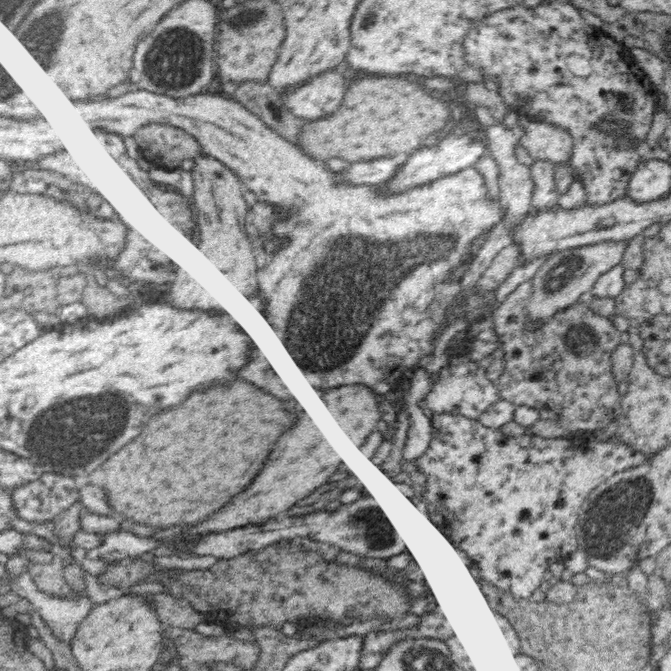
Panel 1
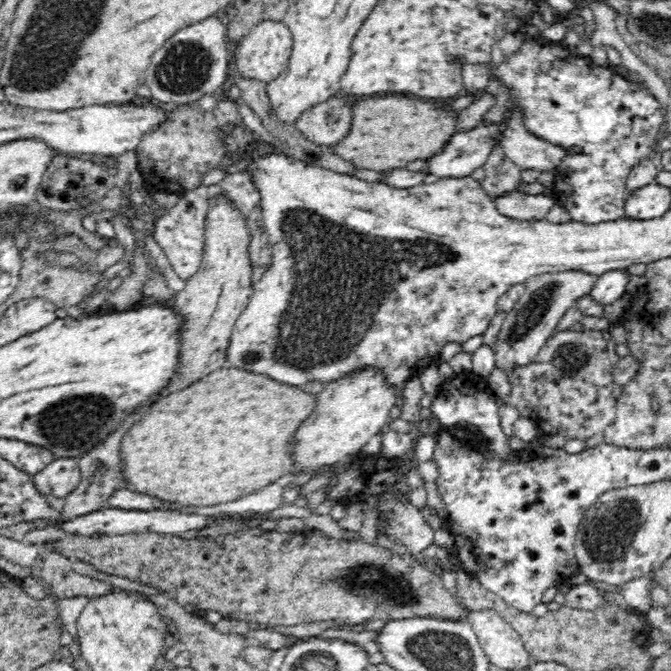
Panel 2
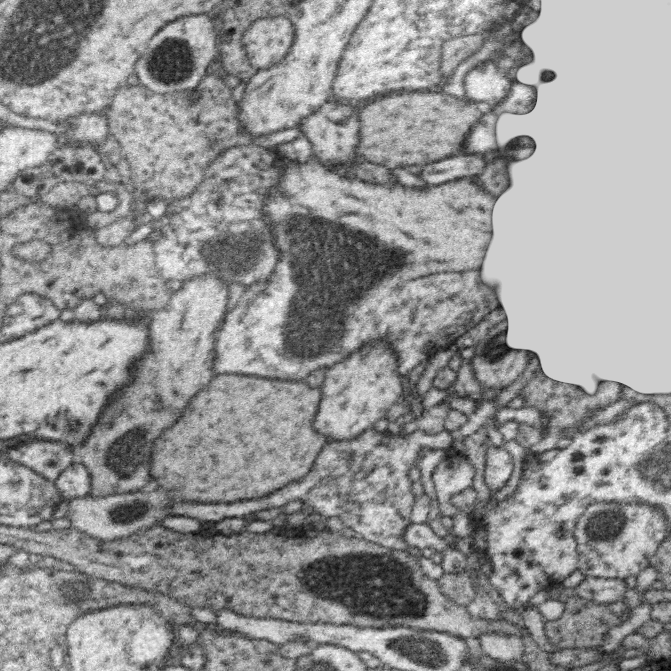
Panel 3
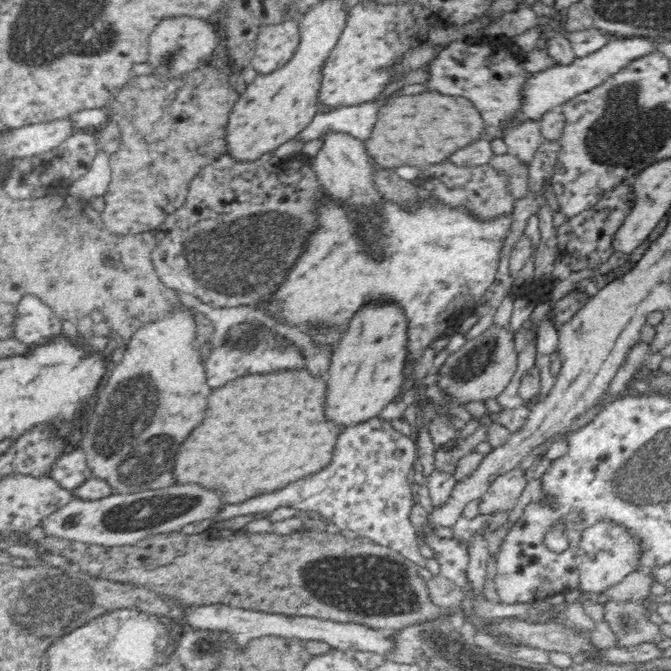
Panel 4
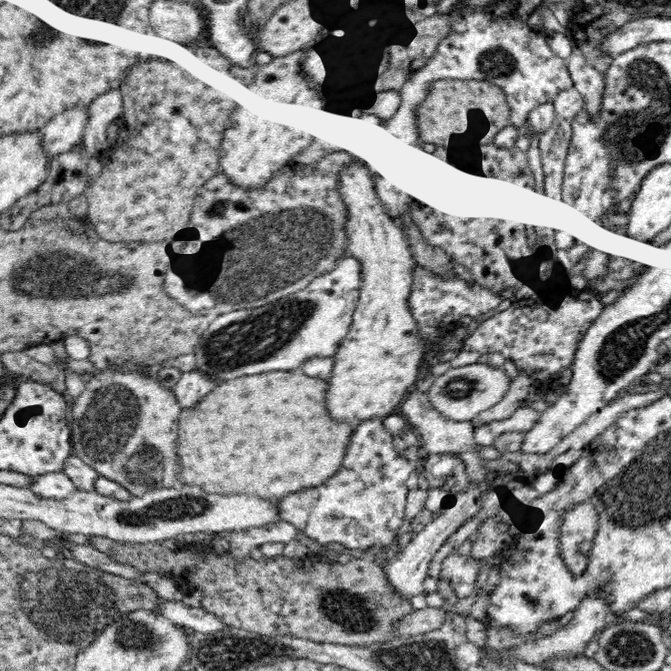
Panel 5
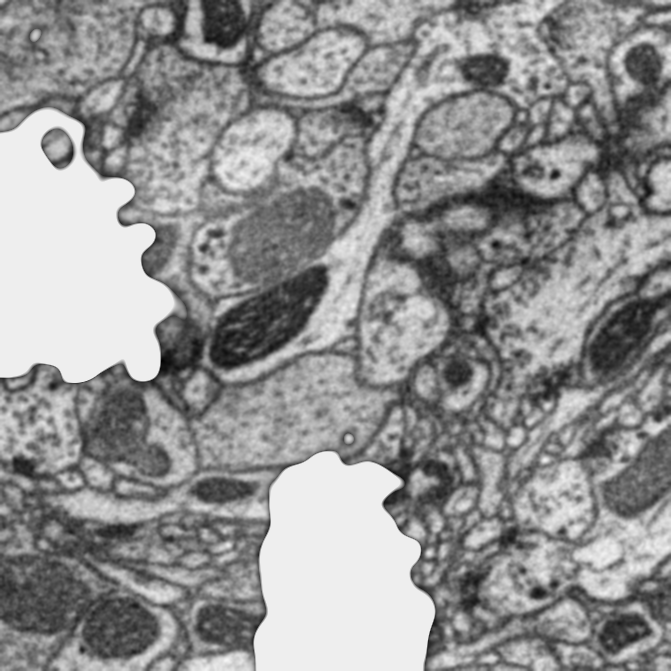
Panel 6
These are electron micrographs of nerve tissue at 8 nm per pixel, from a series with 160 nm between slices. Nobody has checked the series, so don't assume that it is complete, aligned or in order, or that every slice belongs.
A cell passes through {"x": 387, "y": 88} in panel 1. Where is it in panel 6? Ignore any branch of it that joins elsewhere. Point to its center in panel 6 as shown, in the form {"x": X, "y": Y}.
{"x": 467, "y": 127}

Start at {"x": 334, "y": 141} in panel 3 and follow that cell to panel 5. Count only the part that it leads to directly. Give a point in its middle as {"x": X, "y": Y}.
{"x": 375, "y": 368}

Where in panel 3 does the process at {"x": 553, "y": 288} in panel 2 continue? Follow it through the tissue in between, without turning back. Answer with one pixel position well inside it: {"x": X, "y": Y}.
{"x": 501, "y": 359}

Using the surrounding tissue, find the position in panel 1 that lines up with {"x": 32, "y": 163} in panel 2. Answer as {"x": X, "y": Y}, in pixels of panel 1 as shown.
{"x": 5, "y": 171}

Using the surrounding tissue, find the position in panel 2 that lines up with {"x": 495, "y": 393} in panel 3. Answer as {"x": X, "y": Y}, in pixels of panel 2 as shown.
{"x": 502, "y": 394}

